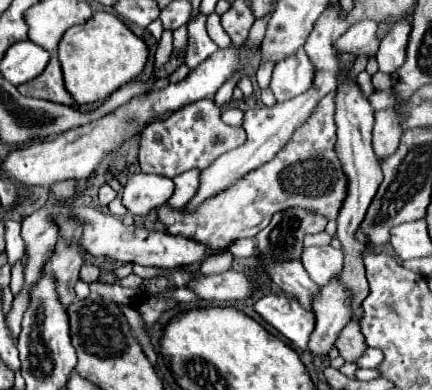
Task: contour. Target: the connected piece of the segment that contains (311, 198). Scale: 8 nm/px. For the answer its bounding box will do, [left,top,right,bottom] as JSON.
[159,91,345,247]

